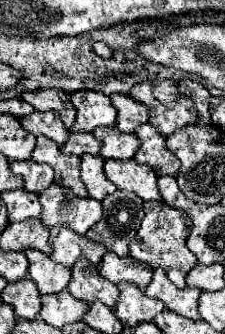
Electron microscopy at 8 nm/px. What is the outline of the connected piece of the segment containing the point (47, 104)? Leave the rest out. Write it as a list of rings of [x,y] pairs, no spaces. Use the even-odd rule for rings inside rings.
[[[38,89],[38,91],[24,91],[20,95],[26,103],[30,103],[36,111],[56,111],[64,125],[70,129],[76,119],[76,109],[70,97],[60,89]]]

